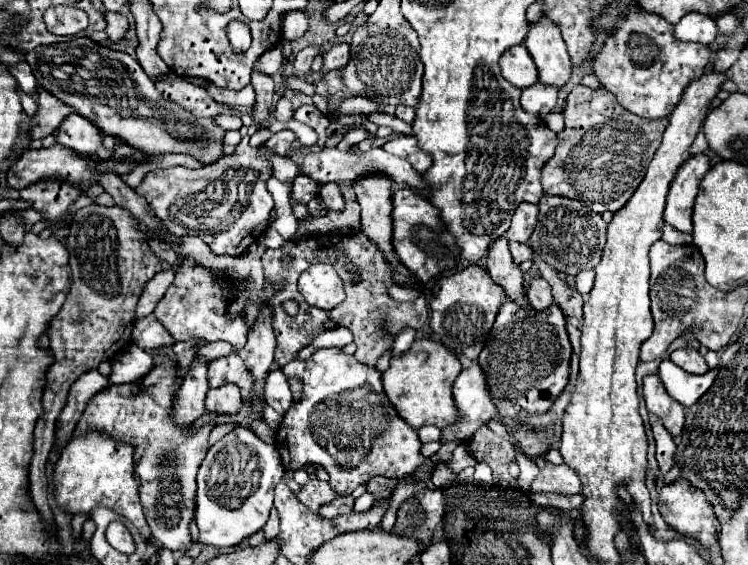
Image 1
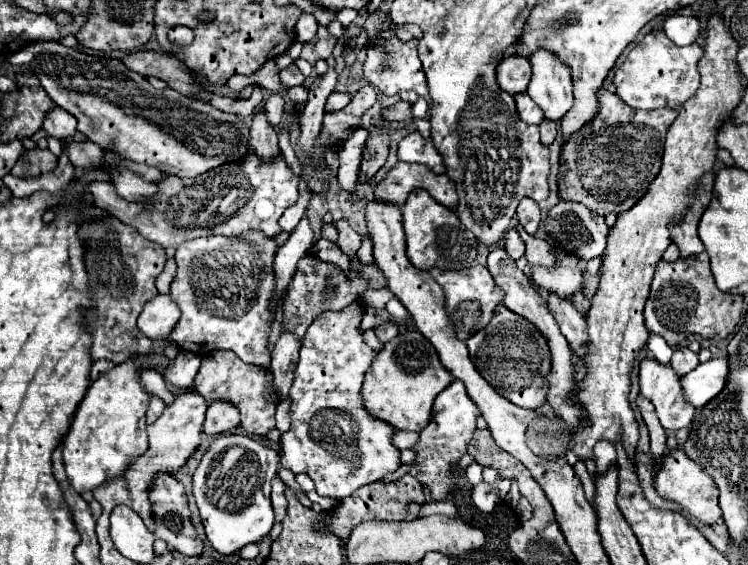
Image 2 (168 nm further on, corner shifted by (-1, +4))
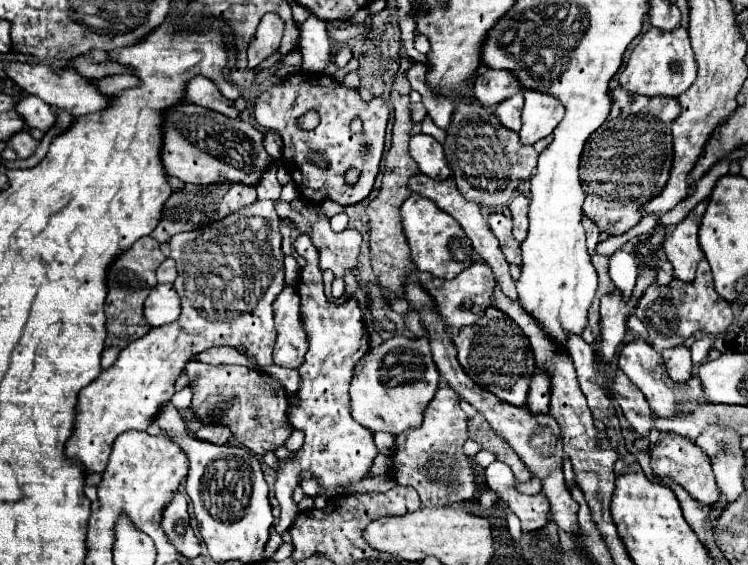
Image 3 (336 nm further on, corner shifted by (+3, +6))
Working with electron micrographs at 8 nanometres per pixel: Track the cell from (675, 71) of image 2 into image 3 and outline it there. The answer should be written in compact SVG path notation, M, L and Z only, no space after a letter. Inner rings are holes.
M650 27L632 49L630 59L626 63L624 73L620 75L620 87L628 93L646 95L646 97L678 97L682 95L698 75L698 67L694 61L692 45L688 31L684 27L676 29L676 33L662 33L656 27Z

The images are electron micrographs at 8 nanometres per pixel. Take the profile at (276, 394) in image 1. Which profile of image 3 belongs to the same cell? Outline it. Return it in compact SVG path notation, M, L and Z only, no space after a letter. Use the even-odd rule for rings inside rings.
M284 287L282 293L274 301L274 321L276 321L276 345L274 345L274 363L280 367L296 369L306 355L306 333L302 333L300 325L300 297L294 287Z

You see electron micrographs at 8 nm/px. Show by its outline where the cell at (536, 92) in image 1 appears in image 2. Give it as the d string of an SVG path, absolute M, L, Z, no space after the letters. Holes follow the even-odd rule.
M518 93L514 99L516 99L518 117L520 117L524 123L534 123L534 125L538 125L538 123L542 121L542 111L536 107L536 103L534 103L526 93Z

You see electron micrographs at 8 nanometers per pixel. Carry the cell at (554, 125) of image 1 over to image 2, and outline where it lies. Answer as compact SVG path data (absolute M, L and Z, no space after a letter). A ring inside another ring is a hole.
M548 121L540 123L540 141L542 141L542 145L550 147L554 143L556 135L558 135L558 125L556 123L548 123Z

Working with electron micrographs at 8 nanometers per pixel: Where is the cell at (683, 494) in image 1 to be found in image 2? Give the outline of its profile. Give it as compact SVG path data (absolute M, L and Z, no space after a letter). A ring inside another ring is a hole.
M682 449L670 451L666 457L662 457L662 467L656 475L656 491L660 497L676 501L684 511L688 511L692 517L712 523L712 519L720 519L720 507L718 507L718 487L714 487L714 479L702 471L692 459L684 455Z

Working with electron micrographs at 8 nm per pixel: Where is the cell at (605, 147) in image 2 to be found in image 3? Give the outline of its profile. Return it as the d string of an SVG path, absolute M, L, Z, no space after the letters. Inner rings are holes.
M614 89L610 93L612 109L608 119L596 129L594 135L588 137L582 157L580 157L580 181L584 189L584 215L592 219L600 231L608 231L610 235L620 235L632 229L640 223L638 207L646 203L646 199L656 197L662 191L662 185L666 185L666 177L670 173L670 161L672 161L672 133L670 123L678 117L680 105L672 97L642 97L626 93L624 89Z

